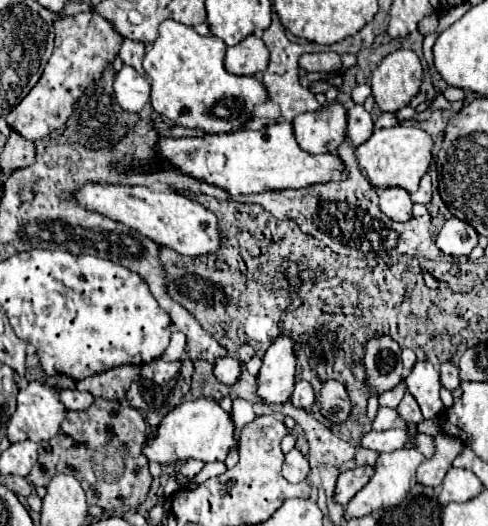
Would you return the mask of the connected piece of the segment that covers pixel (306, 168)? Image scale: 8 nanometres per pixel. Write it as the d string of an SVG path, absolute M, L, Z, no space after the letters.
M281 121L259 131L239 129L235 133L225 133L225 135L203 135L203 137L159 135L159 139L153 145L153 161L141 163L137 171L155 173L165 169L167 165L187 177L215 185L227 191L231 197L263 193L267 189L271 191L303 189L313 183L345 179L345 169L337 155L333 153L309 155L307 151L299 149L289 121Z

